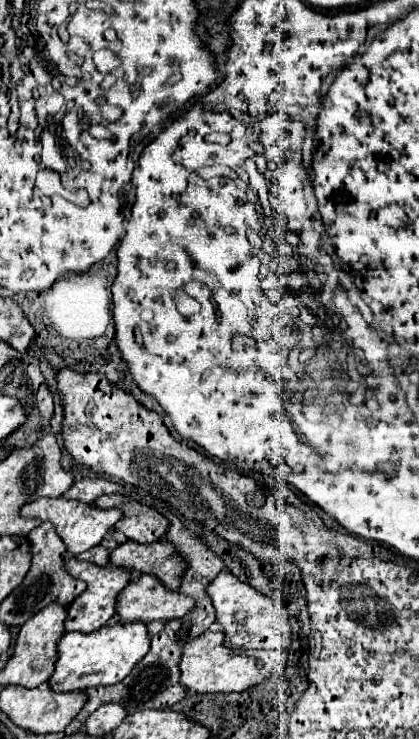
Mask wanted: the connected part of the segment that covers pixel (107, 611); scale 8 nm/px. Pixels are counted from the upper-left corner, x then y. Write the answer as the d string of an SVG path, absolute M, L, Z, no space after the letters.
M70 556L66 560L66 570L74 576L74 578L82 578L86 580L88 588L68 606L68 618L66 618L66 632L94 632L98 628L102 628L104 624L108 624L108 620L116 614L116 598L118 592L122 592L122 588L130 582L130 570L128 568L118 568L118 566L98 566L80 558Z

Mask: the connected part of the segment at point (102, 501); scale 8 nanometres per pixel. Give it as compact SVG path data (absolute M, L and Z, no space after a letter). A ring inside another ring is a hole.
M122 494L100 496L94 504L98 508L120 508L124 512L124 518L116 524L116 530L124 532L130 540L136 540L140 544L160 540L170 526L170 522L158 510Z

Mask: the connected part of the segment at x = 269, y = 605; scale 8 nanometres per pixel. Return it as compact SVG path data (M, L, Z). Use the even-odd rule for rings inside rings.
M222 570L214 582L206 588L214 608L216 608L216 618L224 628L226 638L232 638L234 634L242 634L242 648L290 648L292 644L292 628L290 628L290 618L284 602L272 600L246 582L240 582L232 572Z

